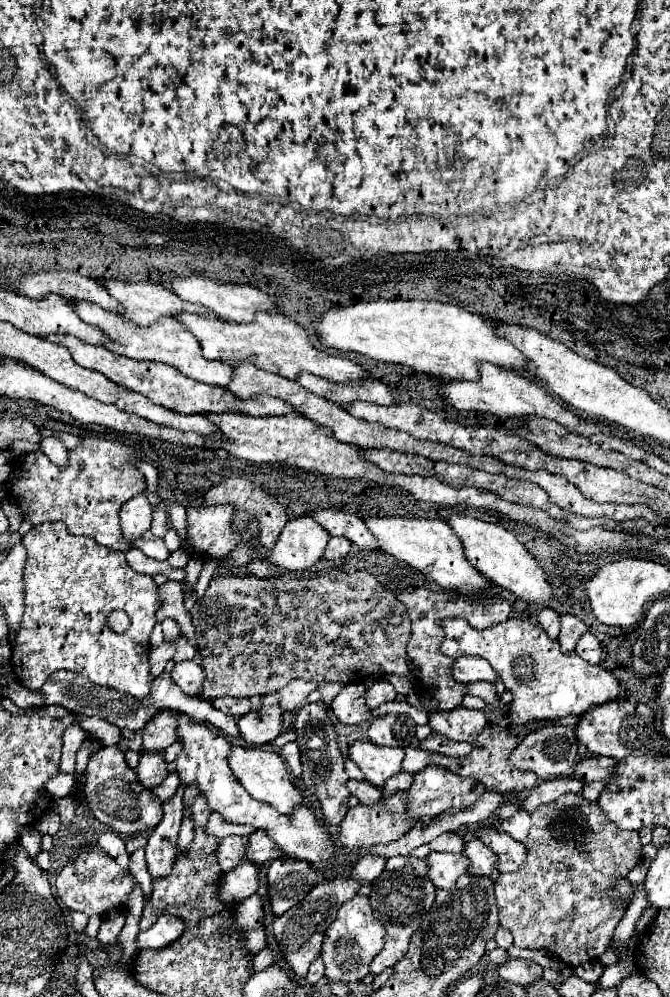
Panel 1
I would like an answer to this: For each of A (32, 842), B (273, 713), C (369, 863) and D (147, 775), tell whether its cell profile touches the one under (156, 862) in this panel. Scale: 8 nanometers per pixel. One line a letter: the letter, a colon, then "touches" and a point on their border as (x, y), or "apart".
A: apart
B: apart
C: apart
D: apart

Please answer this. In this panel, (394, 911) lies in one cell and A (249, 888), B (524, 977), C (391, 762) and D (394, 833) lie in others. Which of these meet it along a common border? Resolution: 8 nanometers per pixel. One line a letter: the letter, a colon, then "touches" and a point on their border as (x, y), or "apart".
A: apart
B: apart
C: apart
D: apart

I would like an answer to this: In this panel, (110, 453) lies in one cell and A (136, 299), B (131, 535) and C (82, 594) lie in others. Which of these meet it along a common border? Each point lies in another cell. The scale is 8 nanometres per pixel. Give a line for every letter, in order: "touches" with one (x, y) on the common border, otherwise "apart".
A: apart
B: touches (120, 525)
C: touches (80, 535)

